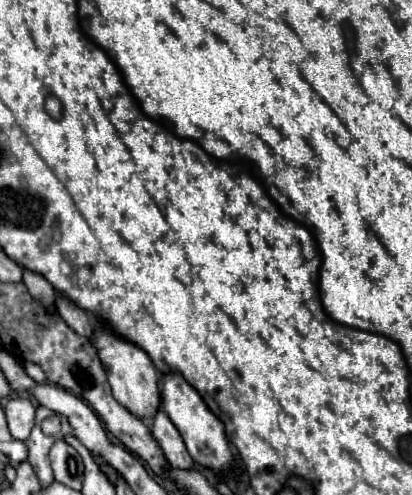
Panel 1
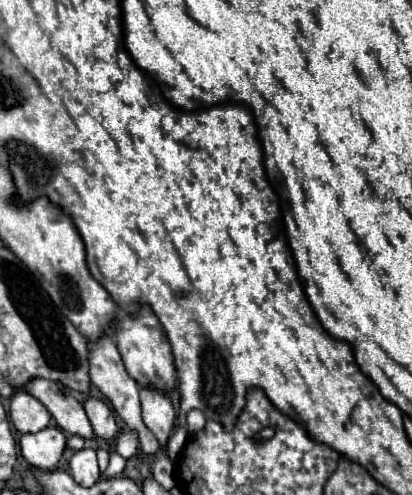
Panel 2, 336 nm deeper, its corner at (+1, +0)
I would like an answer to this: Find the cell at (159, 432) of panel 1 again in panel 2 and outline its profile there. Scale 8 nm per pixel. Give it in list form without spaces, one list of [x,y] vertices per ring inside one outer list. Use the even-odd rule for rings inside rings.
[[[141,388],[141,408],[145,426],[155,434],[161,446],[165,446],[175,426],[175,410],[171,398],[161,390]]]

